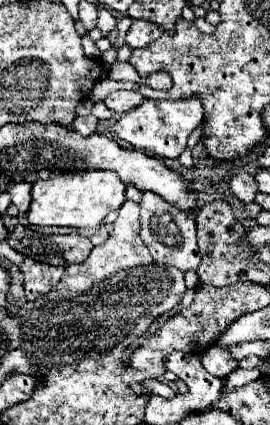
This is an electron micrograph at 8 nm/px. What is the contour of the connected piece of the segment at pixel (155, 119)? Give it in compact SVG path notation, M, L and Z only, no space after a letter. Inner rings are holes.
M198 96L192 98L180 98L180 100L151 100L144 102L128 110L120 116L116 122L116 134L130 146L138 150L148 150L158 154L160 158L178 158L182 150L186 148L186 140L192 134L192 130L202 122L204 118L204 108Z

